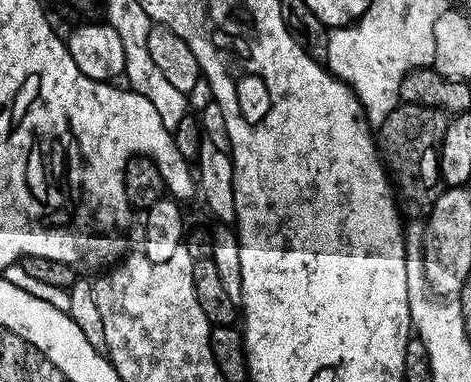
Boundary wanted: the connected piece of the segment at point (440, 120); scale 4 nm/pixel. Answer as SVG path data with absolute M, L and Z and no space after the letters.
M401 103L391 112L389 119L378 126L377 144L404 218L426 218L444 188L439 176L439 152L448 120L448 114L441 109Z

